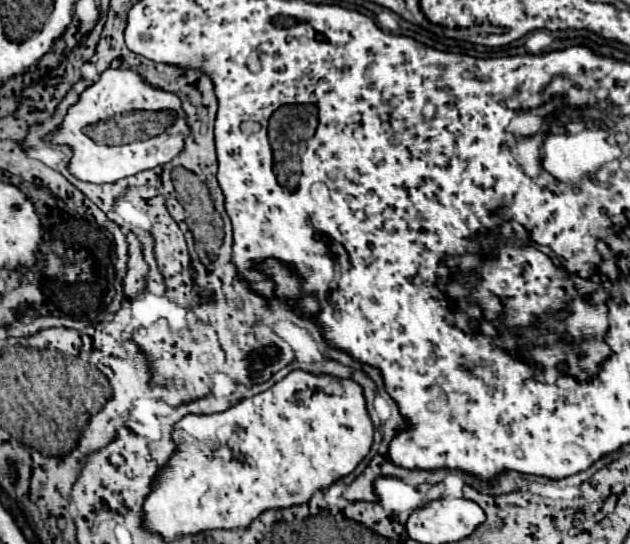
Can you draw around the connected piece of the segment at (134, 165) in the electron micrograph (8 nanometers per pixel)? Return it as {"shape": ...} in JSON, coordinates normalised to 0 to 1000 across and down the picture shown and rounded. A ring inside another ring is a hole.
{"shape":[[[170,125],[157,147],[138,158],[125,184],[110,195],[97,232],[68,257],[113,272],[116,287],[106,313],[122,331],[167,338],[268,298],[287,279],[297,246],[300,235],[281,173],[243,165],[211,129]]]}

